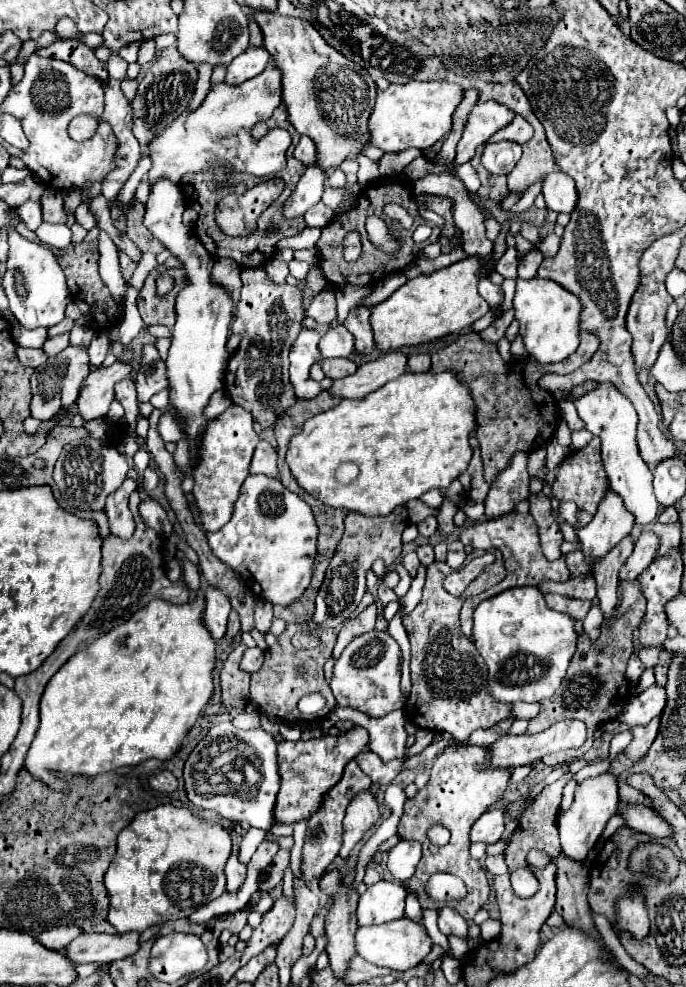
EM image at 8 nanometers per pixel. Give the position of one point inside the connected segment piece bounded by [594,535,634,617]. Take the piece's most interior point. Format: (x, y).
(607, 577)

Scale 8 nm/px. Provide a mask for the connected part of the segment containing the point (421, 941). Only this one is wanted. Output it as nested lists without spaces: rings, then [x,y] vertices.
[[[408,917],[390,921],[384,925],[370,925],[370,927],[358,927],[356,931],[356,953],[374,963],[376,967],[386,967],[390,971],[406,971],[416,967],[432,949],[432,939],[428,937],[426,929]]]

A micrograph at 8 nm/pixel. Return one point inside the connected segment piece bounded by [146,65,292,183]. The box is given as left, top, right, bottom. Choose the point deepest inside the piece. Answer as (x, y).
(218, 131)

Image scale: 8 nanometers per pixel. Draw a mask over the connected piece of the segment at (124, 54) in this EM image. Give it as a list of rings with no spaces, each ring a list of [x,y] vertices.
[[[134,42],[122,47],[118,54],[127,63],[134,63],[137,61],[139,47],[140,44],[138,42]]]

